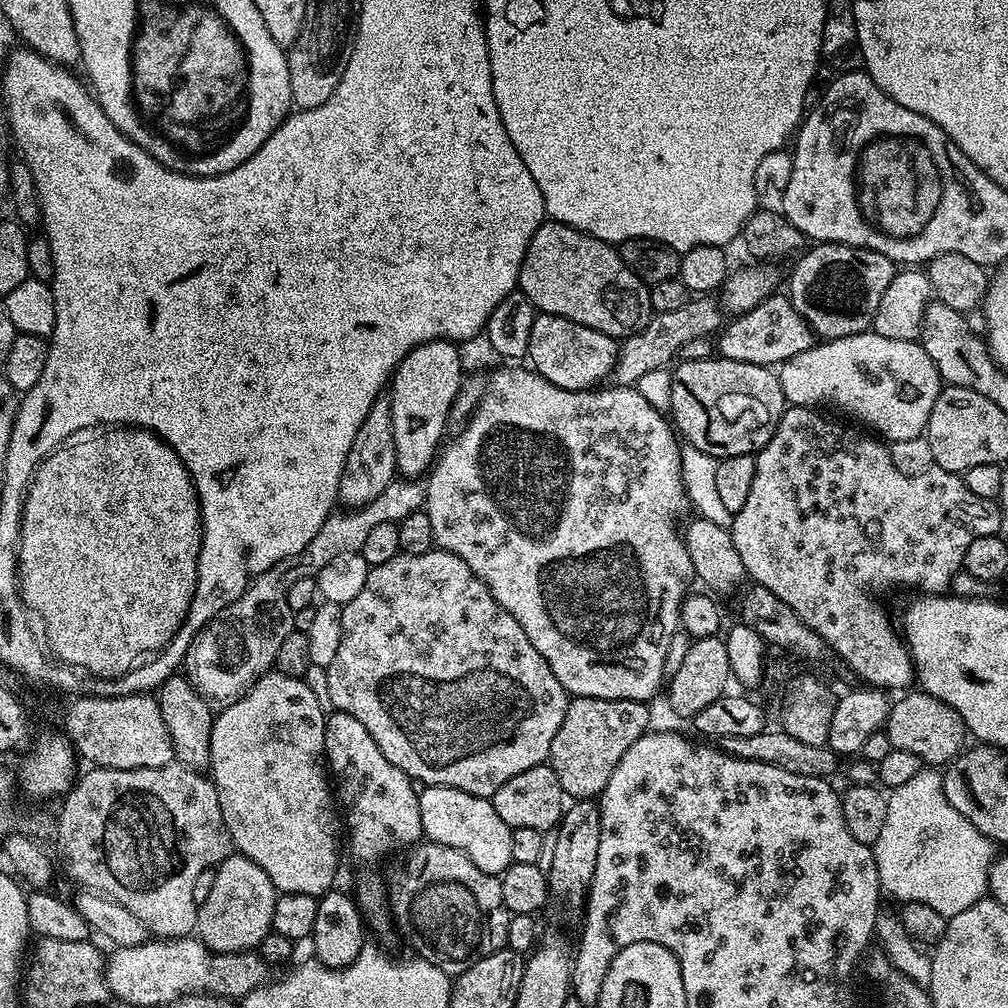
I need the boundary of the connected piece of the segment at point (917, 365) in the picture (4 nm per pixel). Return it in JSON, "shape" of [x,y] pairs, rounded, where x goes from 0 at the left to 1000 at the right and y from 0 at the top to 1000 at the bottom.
{"shape":[[[856,329],[830,337],[807,340],[804,347],[773,362],[772,372],[776,391],[783,402],[830,405],[831,408],[854,417],[858,426],[881,438],[918,432],[921,412],[935,384],[931,367],[927,359],[923,359],[923,351],[919,351],[912,339],[875,335]]]}

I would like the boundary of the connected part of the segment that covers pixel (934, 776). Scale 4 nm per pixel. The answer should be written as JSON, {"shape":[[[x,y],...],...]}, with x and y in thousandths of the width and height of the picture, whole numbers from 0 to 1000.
{"shape":[[[910,764],[903,776],[888,779],[879,793],[879,815],[875,815],[875,827],[871,827],[869,836],[864,838],[874,882],[897,897],[913,895],[923,899],[923,903],[931,903],[931,907],[938,911],[954,907],[954,903],[966,899],[966,895],[977,892],[980,865],[986,852],[985,834],[966,823],[966,819],[962,819],[946,800],[942,800],[937,787],[936,769],[929,764]]]}

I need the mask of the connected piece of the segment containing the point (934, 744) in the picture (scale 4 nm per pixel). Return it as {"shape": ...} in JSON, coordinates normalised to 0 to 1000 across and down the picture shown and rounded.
{"shape":[[[916,685],[908,686],[897,688],[902,690],[895,691],[893,695],[890,693],[881,706],[879,727],[882,736],[886,742],[899,744],[899,748],[907,748],[914,759],[939,759],[958,742],[958,723],[954,712],[934,694],[919,689]]]}

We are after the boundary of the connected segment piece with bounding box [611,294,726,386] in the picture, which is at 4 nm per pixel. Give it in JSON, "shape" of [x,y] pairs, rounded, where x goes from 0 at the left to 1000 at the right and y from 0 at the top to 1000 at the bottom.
{"shape":[[[702,292],[686,296],[673,308],[650,311],[647,318],[637,328],[622,334],[614,342],[611,364],[607,366],[606,376],[615,383],[634,382],[637,371],[645,371],[645,367],[663,365],[672,356],[676,343],[688,335],[705,334],[713,330],[719,317],[715,303]]]}

